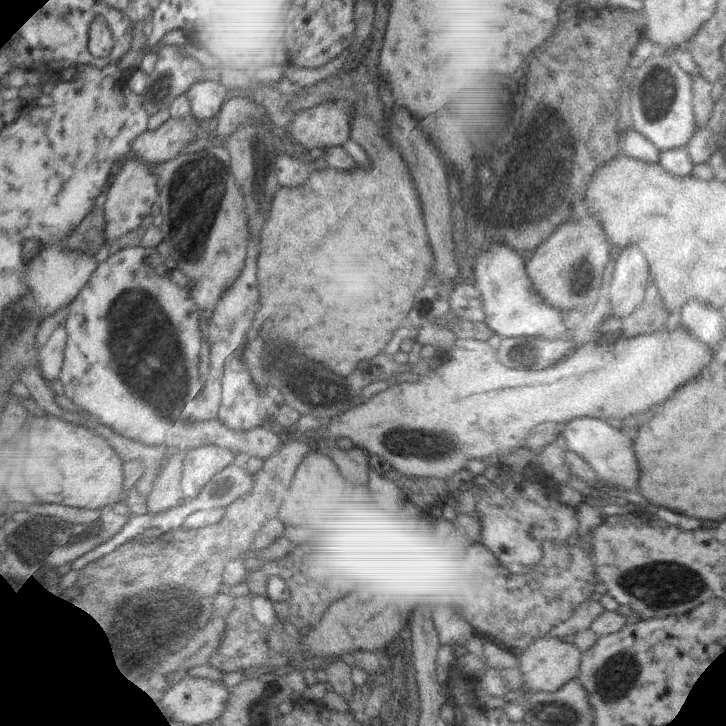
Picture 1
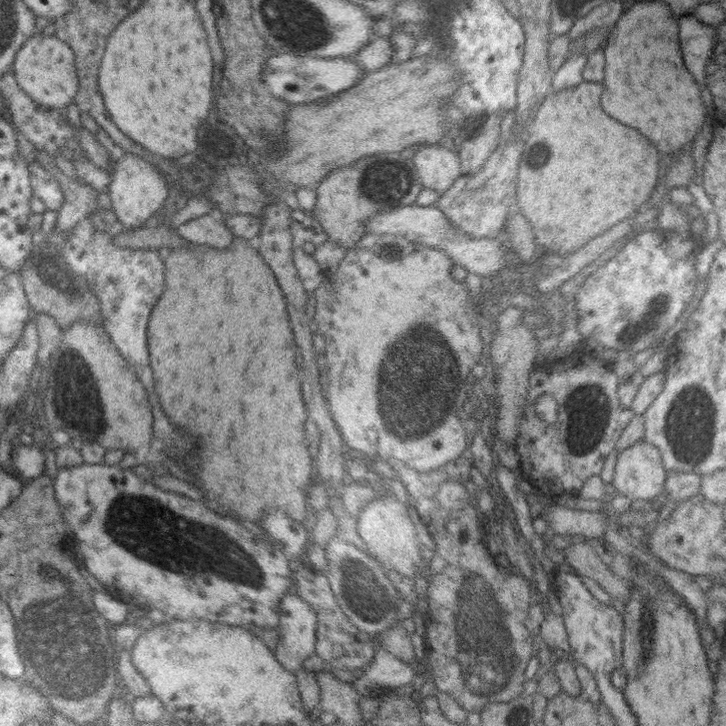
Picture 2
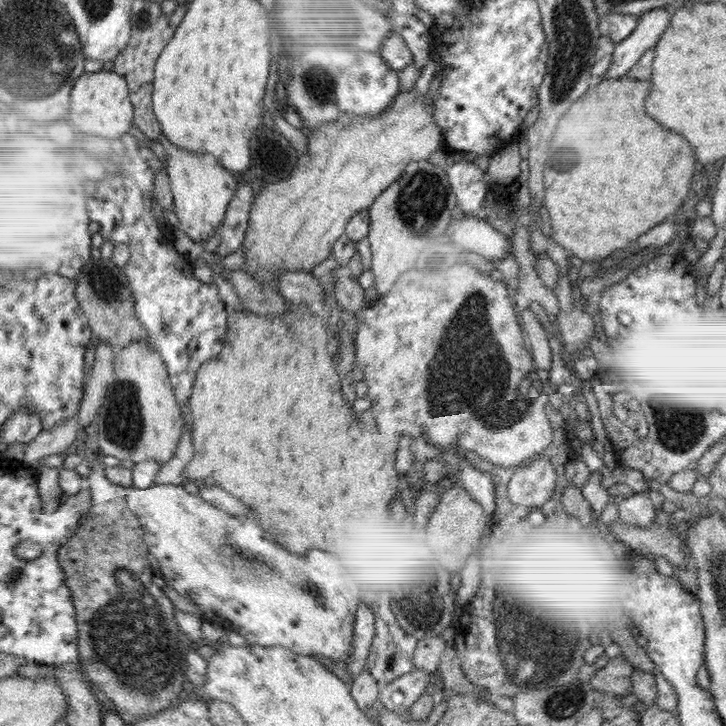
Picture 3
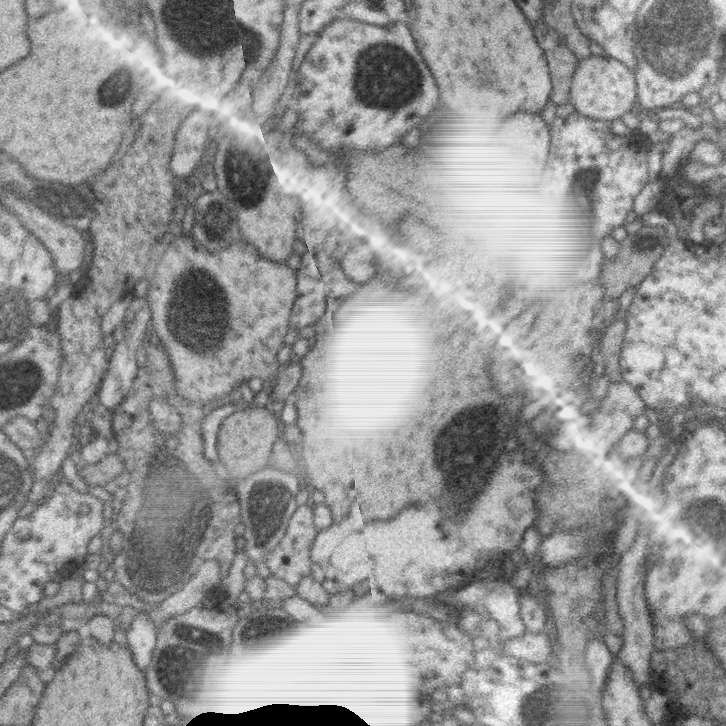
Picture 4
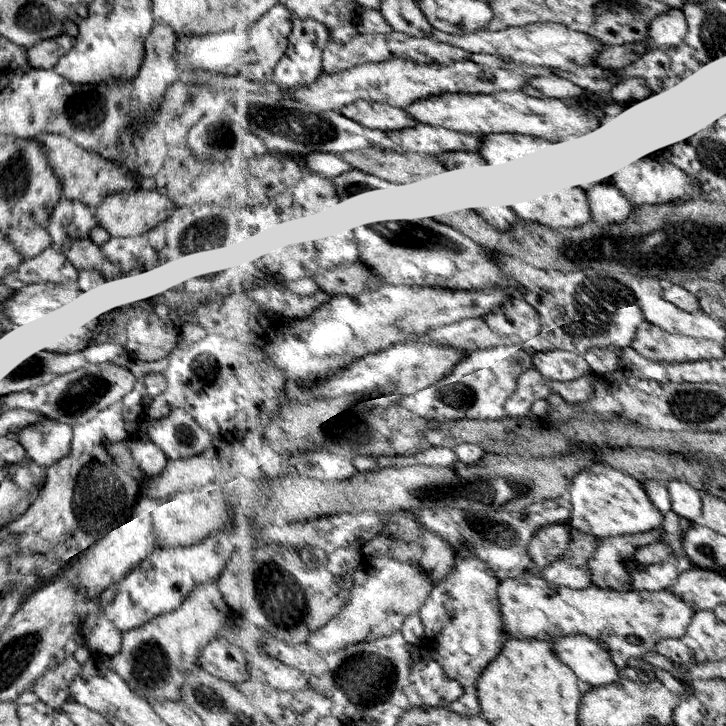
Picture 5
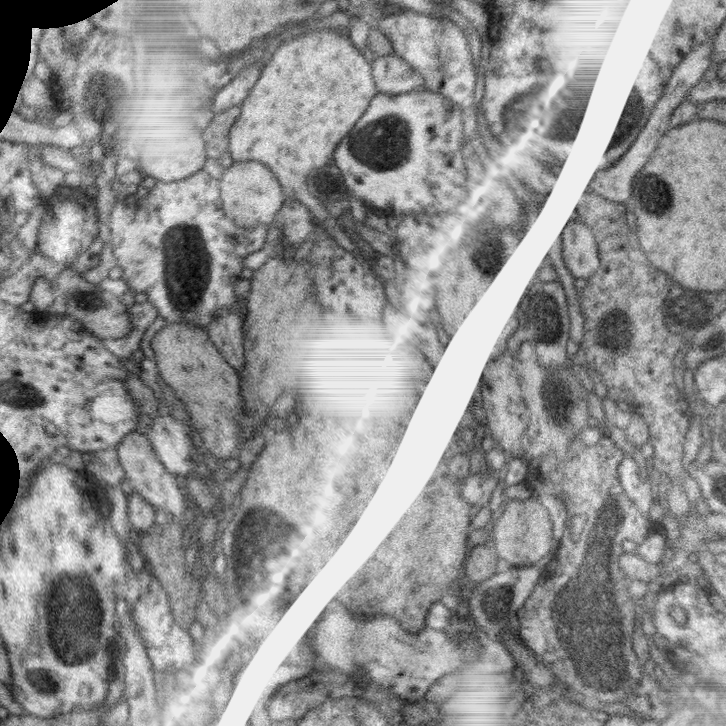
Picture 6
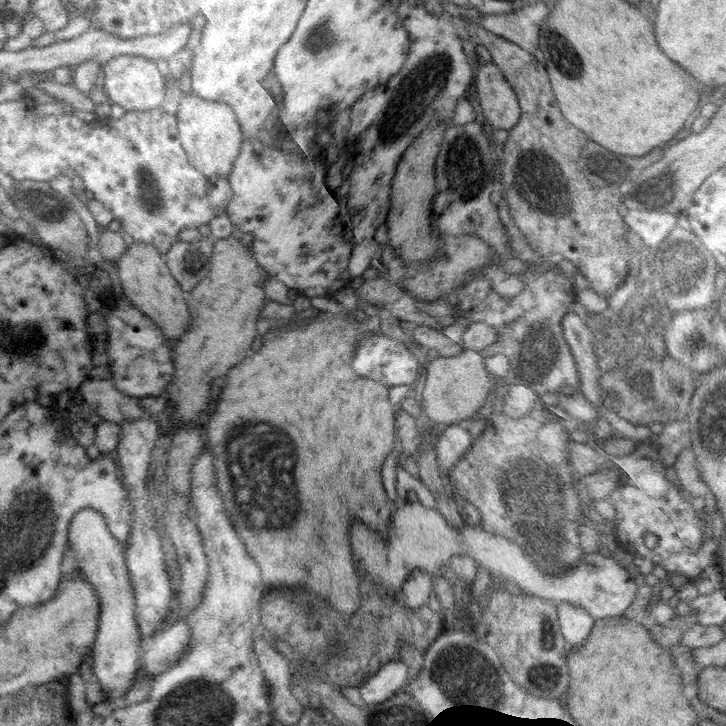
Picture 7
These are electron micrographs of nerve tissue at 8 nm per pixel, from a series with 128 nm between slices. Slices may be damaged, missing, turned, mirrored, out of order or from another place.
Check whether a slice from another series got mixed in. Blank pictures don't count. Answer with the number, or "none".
5

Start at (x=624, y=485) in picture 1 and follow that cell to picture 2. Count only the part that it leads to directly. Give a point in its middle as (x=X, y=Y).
(x=426, y=227)

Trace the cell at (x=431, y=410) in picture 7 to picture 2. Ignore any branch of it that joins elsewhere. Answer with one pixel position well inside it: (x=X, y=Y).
(x=390, y=535)

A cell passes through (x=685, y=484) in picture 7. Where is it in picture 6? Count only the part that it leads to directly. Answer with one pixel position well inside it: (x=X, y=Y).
(x=720, y=579)

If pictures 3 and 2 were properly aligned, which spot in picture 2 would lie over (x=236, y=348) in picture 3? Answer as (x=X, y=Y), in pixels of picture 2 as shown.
(x=185, y=298)

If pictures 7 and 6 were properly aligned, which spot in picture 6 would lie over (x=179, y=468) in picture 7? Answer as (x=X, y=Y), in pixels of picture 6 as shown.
(x=198, y=571)

